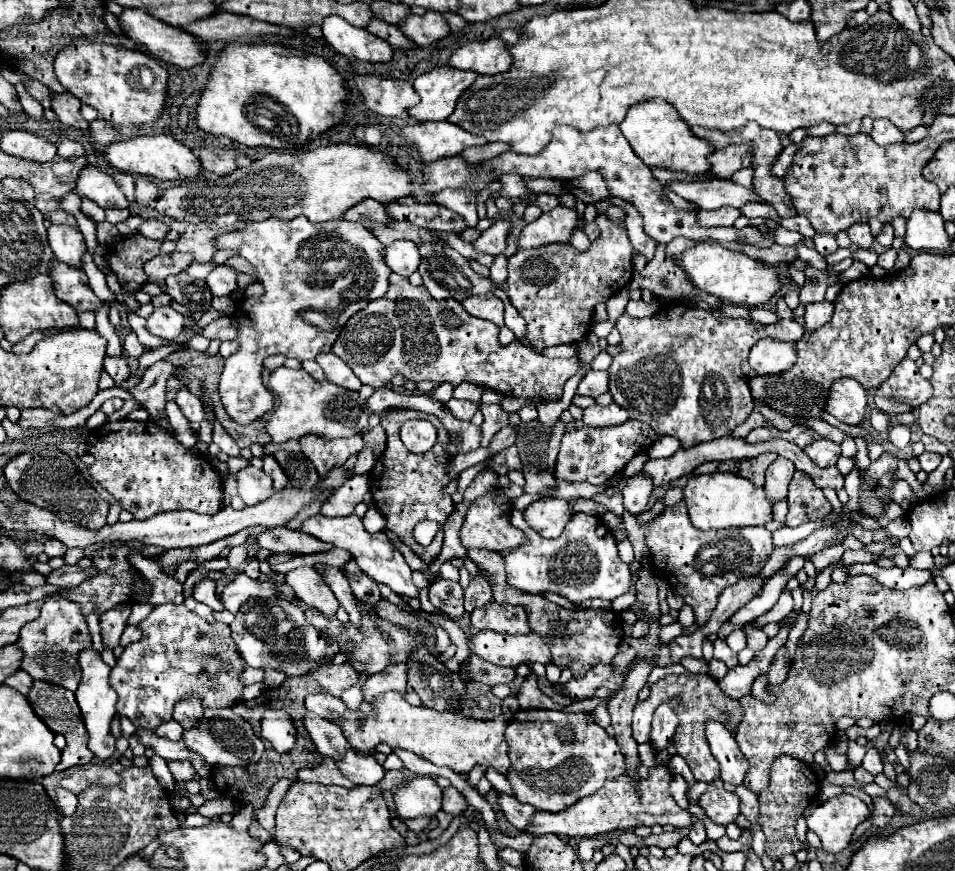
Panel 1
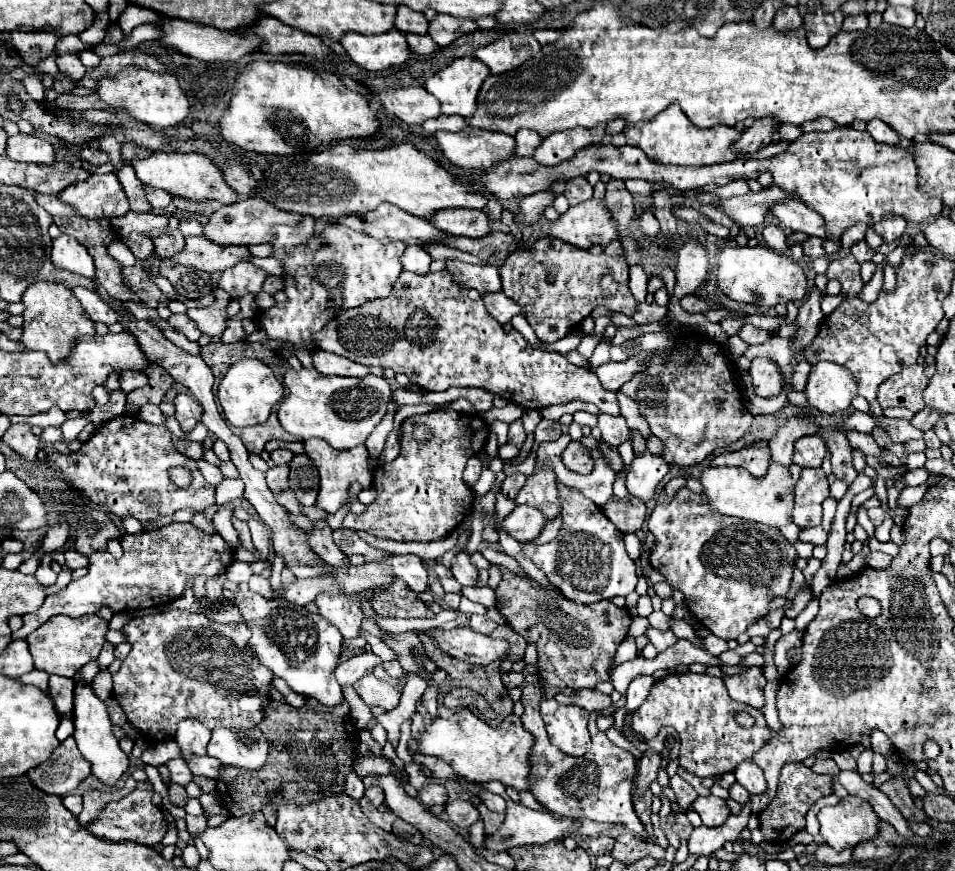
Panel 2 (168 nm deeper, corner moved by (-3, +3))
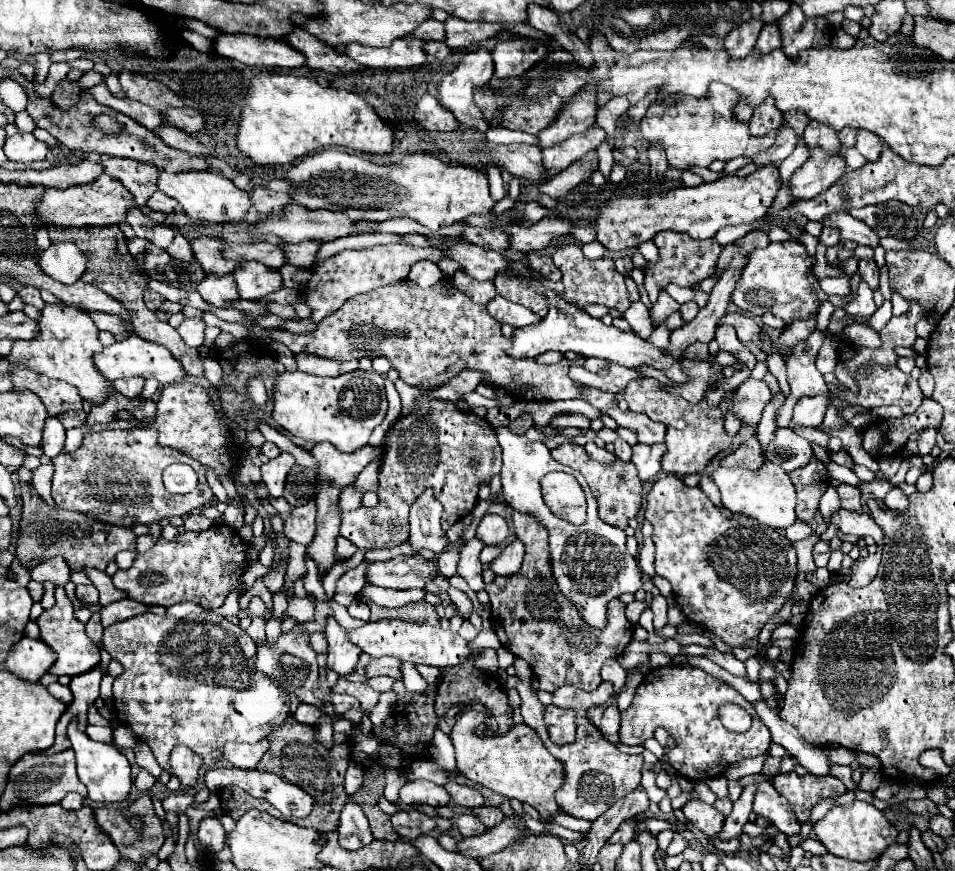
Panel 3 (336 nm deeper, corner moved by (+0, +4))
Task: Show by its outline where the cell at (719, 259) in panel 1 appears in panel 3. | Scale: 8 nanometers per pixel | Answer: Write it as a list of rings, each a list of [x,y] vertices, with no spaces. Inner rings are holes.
[[[784,241],[784,243],[770,243],[764,249],[754,249],[748,255],[746,265],[734,285],[732,301],[738,309],[748,311],[752,315],[764,315],[766,311],[774,313],[776,317],[784,319],[784,323],[792,323],[796,319],[806,319],[810,313],[816,311],[818,301],[812,295],[812,265],[814,259],[808,257],[802,243]]]

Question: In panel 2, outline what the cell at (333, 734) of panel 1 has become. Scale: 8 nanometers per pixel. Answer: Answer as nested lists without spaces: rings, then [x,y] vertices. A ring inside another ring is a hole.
[[[349,772],[347,780],[345,780],[345,794],[351,796],[353,800],[361,800],[363,792],[365,792],[365,786],[363,786],[361,778],[357,778],[355,772]]]

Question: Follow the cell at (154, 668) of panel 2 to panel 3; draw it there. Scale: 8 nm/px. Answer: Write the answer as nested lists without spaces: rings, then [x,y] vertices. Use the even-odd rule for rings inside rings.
[[[144,613],[128,621],[120,621],[104,629],[104,647],[124,667],[122,675],[114,681],[114,707],[118,721],[128,725],[134,735],[148,743],[156,761],[164,771],[172,775],[170,751],[176,743],[200,753],[206,765],[216,765],[220,759],[220,747],[226,741],[256,743],[270,735],[270,731],[284,723],[290,715],[288,693],[256,669],[256,645],[250,635],[238,625],[216,613],[188,615],[184,619],[172,615]]]

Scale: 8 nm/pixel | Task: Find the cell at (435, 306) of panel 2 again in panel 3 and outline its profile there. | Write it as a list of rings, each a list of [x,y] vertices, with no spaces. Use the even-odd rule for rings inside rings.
[[[404,279],[400,283],[380,287],[368,295],[356,295],[356,297],[348,299],[348,303],[344,303],[344,307],[340,307],[340,311],[328,315],[328,319],[322,319],[322,323],[310,333],[296,335],[296,333],[282,331],[282,329],[270,329],[270,335],[274,341],[284,343],[292,353],[314,353],[314,355],[320,355],[326,359],[336,359],[336,361],[352,361],[352,359],[360,361],[364,357],[370,357],[370,359],[386,357],[392,363],[392,369],[398,371],[400,379],[414,387],[428,379],[442,375],[458,361],[464,361],[466,363],[464,369],[484,373],[484,383],[498,387],[498,389],[504,387],[504,393],[510,395],[514,401],[534,401],[534,395],[536,395],[538,403],[540,401],[560,401],[560,399],[584,399],[598,411],[610,415],[620,427],[628,427],[628,429],[636,431],[640,443],[646,443],[646,445],[662,443],[664,435],[666,435],[666,427],[662,423],[652,421],[648,415],[634,413],[634,411],[620,411],[612,391],[602,391],[596,387],[580,387],[576,381],[572,381],[568,377],[570,365],[566,359],[562,359],[556,365],[544,365],[544,363],[538,363],[536,359],[516,359],[516,357],[508,355],[508,349],[512,347],[512,339],[502,335],[500,323],[486,311],[484,305],[474,303],[470,297],[466,297],[462,291],[458,291],[448,279],[438,281],[438,285],[434,285],[430,289],[422,289],[416,283]]]

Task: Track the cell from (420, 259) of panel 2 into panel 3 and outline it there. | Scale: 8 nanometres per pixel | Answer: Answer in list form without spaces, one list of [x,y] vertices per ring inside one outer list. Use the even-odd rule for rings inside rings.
[[[418,261],[418,263],[414,263],[412,269],[410,269],[410,275],[408,275],[408,279],[412,279],[414,283],[418,283],[420,287],[432,287],[442,277],[444,277],[442,271],[432,261]]]

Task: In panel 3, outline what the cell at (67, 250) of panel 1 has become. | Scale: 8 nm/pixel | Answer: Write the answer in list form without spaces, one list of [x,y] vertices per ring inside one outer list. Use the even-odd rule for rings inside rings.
[[[72,241],[52,243],[46,251],[38,253],[38,263],[52,279],[72,285],[86,271],[86,255]]]

